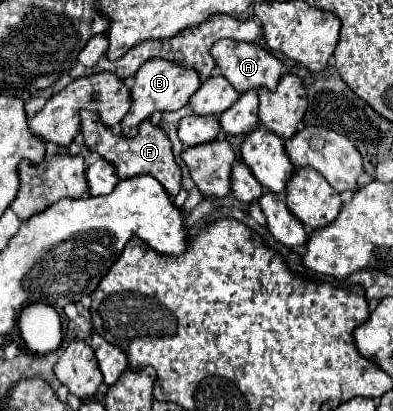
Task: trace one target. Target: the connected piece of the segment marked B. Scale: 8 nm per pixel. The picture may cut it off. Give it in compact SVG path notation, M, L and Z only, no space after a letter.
M150 58L146 60L138 72L136 72L136 82L130 88L132 94L132 106L130 112L126 114L126 118L122 120L122 132L126 136L134 136L138 132L138 124L146 118L152 116L152 110L178 110L182 108L188 98L200 88L200 76L196 70L180 66L176 62L170 60L162 60L162 58Z

